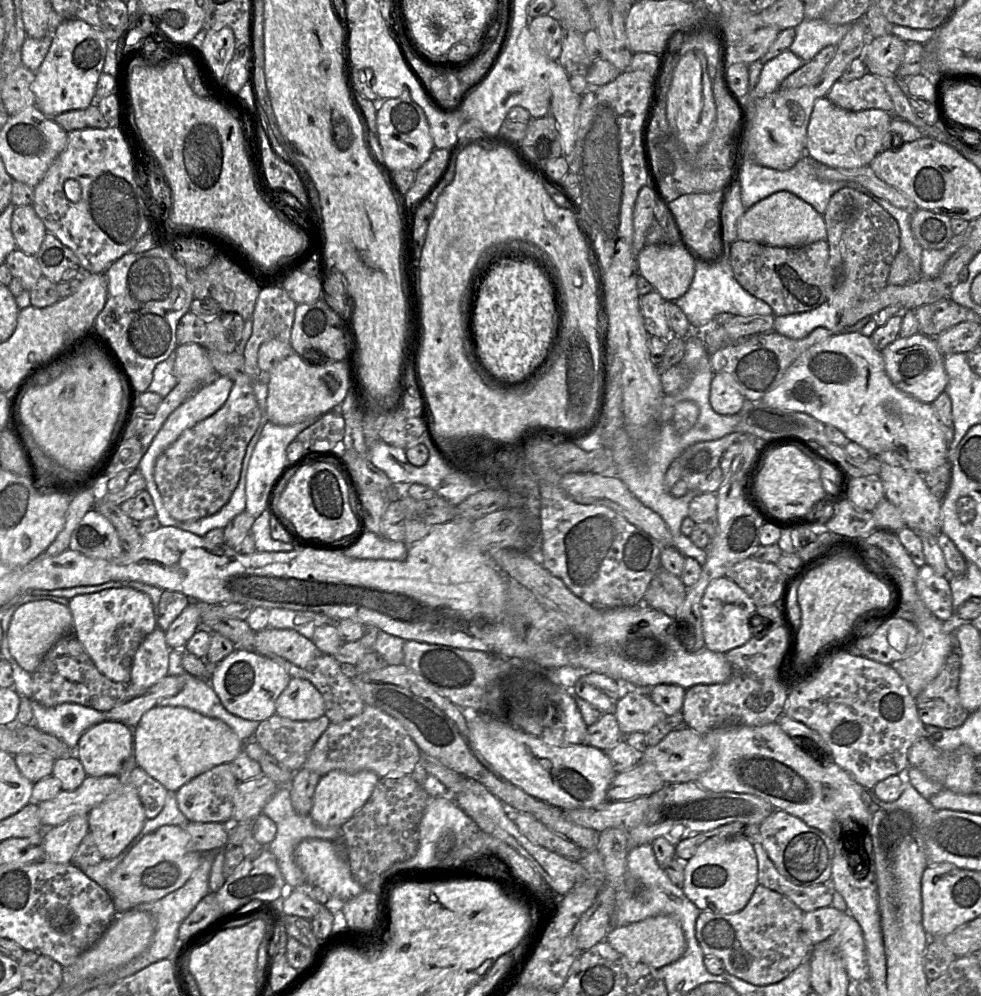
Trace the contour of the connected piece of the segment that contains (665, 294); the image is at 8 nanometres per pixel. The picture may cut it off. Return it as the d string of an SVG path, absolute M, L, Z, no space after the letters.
M684 244L645 245L637 254L638 272L666 301L676 301L689 289L696 258Z

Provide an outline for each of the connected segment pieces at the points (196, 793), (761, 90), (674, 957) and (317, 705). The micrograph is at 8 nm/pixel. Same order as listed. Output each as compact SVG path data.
M224 763L196 776L176 791L180 811L190 822L232 824L233 798L238 780L230 763Z
M786 50L763 64L759 81L756 86L750 90L750 101L780 89L782 81L799 69L804 63L806 62L791 51Z
M657 915L621 927L612 927L605 939L628 960L659 969L680 959L687 944L680 923L672 916Z
M290 679L275 703L275 714L294 721L311 721L323 716L325 703L321 693L309 681Z

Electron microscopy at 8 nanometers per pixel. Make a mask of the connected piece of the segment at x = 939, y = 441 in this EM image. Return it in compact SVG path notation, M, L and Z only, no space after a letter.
M860 332L836 333L824 342L811 346L790 366L777 387L768 392L761 400L768 407L805 413L817 419L824 425L834 426L840 430L849 441L866 449L871 456L877 457L881 463L915 470L921 474L925 474L948 461L949 443L945 438L942 423L940 422L932 404L921 402L899 390L892 383L885 371L885 363L881 350L874 346L870 337L864 336Z

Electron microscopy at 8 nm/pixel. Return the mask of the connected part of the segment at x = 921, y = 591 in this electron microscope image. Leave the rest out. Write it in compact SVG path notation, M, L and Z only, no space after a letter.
M927 564L919 567L917 592L925 606L941 621L955 615L952 592L948 578L938 576Z

